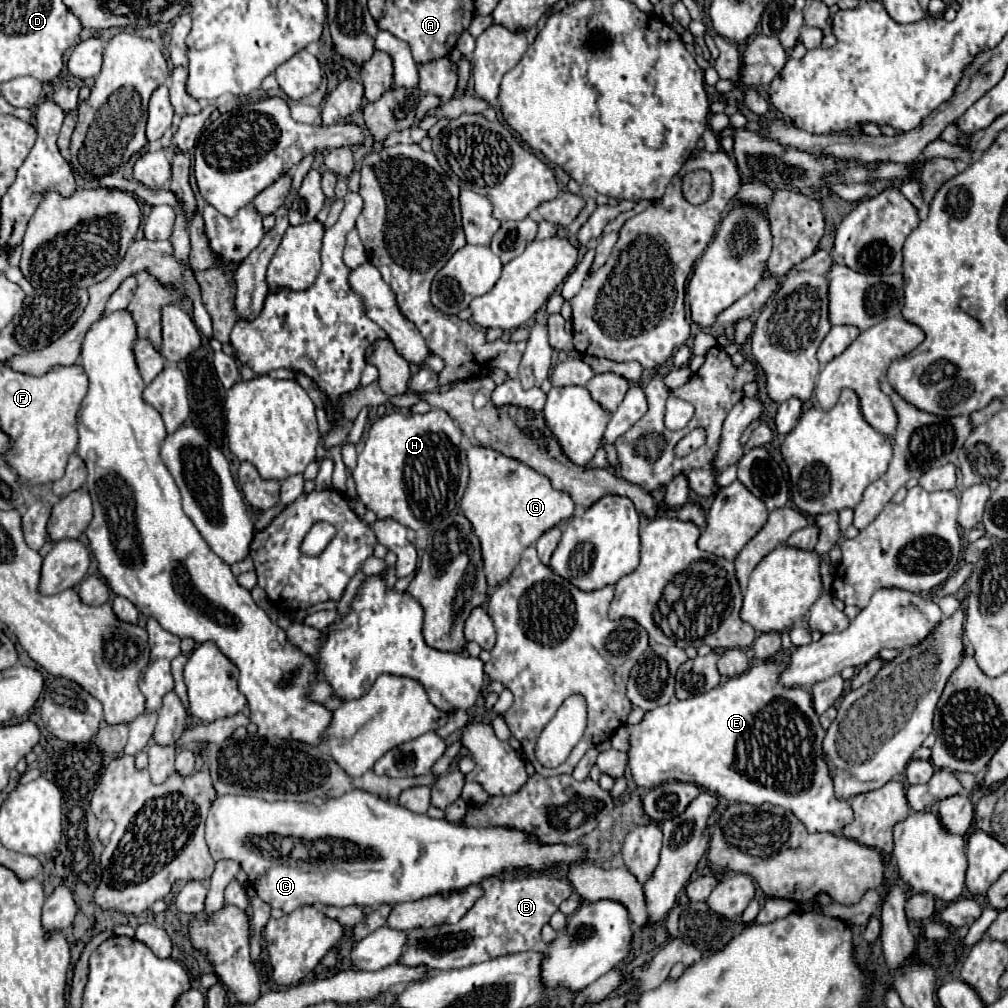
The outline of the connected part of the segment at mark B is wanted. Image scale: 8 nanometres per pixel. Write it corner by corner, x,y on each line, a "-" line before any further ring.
533,874
523,878
491,876
481,882
481,888
485,894
457,924
411,930
399,962
407,966
425,964
431,970
453,970
487,962
497,956
533,950
541,940
541,928
559,910
559,904
573,892
569,882
549,874

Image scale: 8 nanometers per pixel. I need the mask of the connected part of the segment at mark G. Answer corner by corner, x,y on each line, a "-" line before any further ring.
471,446
467,460
471,476
461,500
461,510
481,540
487,582
489,586
497,586
509,578
527,546
549,528
573,516
575,504
565,492
553,490
545,476
491,448

